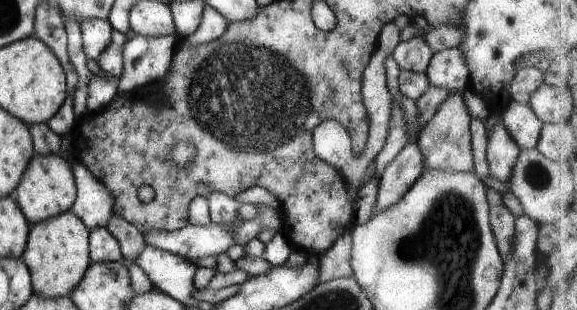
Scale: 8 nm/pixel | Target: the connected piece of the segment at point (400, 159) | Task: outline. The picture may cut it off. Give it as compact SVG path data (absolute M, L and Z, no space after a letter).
M407 143L381 174L372 217L399 203L421 175L421 154L417 143Z

